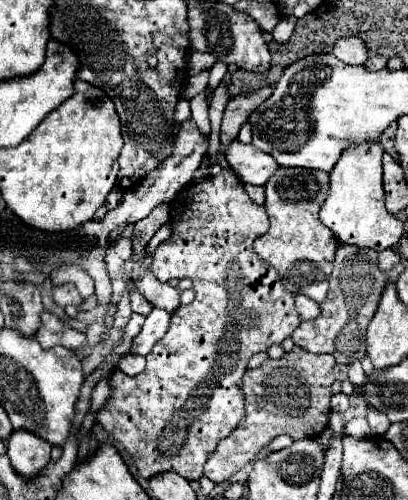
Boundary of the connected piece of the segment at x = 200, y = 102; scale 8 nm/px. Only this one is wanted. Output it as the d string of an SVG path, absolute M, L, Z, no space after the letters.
M204 91L200 93L200 95L196 95L192 101L190 101L190 105L192 105L192 119L196 121L196 125L198 125L198 129L200 129L200 133L204 135L204 137L210 137L210 121L208 121L208 101L206 101L206 97L204 97Z

